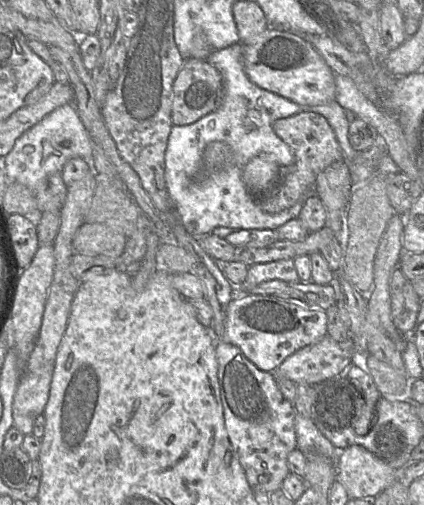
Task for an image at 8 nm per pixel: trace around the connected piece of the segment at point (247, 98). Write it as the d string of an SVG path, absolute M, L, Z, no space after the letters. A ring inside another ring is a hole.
M237 43L237 44L231 45L227 48L213 51L211 53L211 55L207 58L206 61L209 62L212 66L214 66L220 72L220 74L222 76L223 86L224 86L223 102L218 109L205 115L204 117L200 118L198 121L196 121L193 124L189 124L189 125L185 125L185 126L174 126L173 125L171 132L169 134L167 148L166 148L166 152L165 152L165 174L164 174L164 177L165 177L165 183L166 183L166 187L167 187L169 196L175 205L175 208L177 210L177 214L178 214L179 219L181 220L183 226L185 227L187 232L195 238L200 238L202 236L210 234L217 227L232 228L233 230L241 230L241 229L244 229L244 230L250 230L250 229L276 230L278 227L285 224L286 222L289 222L290 220L296 219L298 217L299 212L300 212L301 207L302 207L302 204L303 204L303 201L300 201L300 202L296 203L295 205L291 206L290 208L285 209L279 213L271 214L271 213L267 213L267 212L263 211L261 209L261 207L258 205L256 199L249 193L248 189L246 188L246 186L244 184L244 181L242 179L242 170L243 170L244 166L252 158L259 156L261 153L266 153L266 154L272 155L272 161L277 163L279 166L287 167L287 166L292 165L295 161L294 154L293 154L292 150L290 149L290 147L280 137L277 136L277 134L275 133L275 131L273 129L273 123L278 119L285 119L285 118L291 117L291 116L296 115L296 114L301 113L301 112L318 113L318 114L321 114L328 121L329 125L331 126L332 130L335 133L336 139L337 139L339 146L342 150L343 161L345 161L347 166L348 166L348 162L353 161L357 156L359 156L361 151L355 150L349 142L349 124L350 123L348 122L348 120L346 118L345 109L343 109L335 100L332 100L332 101L327 102L325 104L315 105L315 106L307 106L307 105L297 104L297 103L295 103L287 98L284 98L276 93L273 93L273 92L270 92L268 90L265 90L265 89L258 87L252 81L250 81L247 74L245 73L244 63L243 63L243 45L241 43ZM213 141L222 141L222 142L225 142L226 144L229 145L229 147L231 148L231 151L232 151L231 162L223 170L221 170L218 173L215 173L215 174L207 176L207 177L200 177L199 176L199 169L200 169L200 162L201 162L201 158L202 158L202 153L203 153L206 145L210 142L213 142Z

